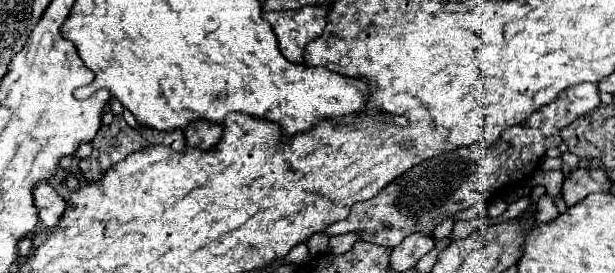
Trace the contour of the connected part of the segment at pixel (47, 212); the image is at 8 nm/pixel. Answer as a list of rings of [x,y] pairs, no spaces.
[[[49,183],[37,185],[37,189],[33,193],[35,193],[35,199],[37,199],[39,217],[43,221],[43,227],[47,227],[47,229],[55,227],[65,213],[65,207],[67,207],[65,199]]]

